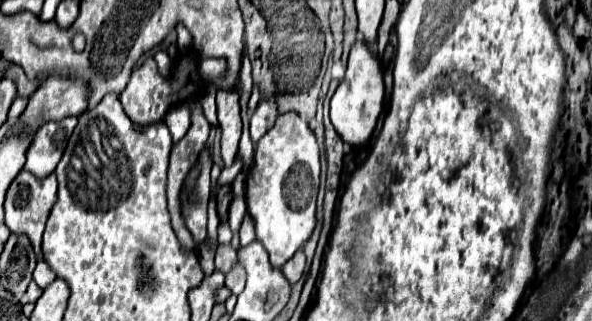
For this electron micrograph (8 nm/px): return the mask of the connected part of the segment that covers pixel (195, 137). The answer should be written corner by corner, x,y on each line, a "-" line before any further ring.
194,98
189,101
191,112
191,127
189,131
173,145
171,149
171,159
169,159
169,179
167,179
167,203
169,203
169,213
171,213
171,223
177,233
177,239
182,247
187,251
193,251
195,241
191,239
189,231
183,225
181,213
179,213
179,191
181,183
187,177
187,171
193,167
193,161
197,159
199,151
203,149
207,137
209,137
209,121
203,117
203,111
199,101

